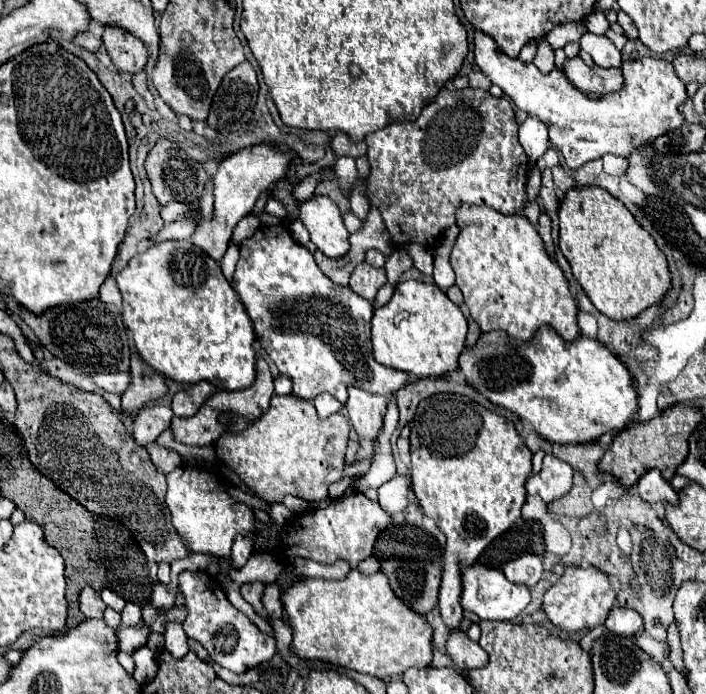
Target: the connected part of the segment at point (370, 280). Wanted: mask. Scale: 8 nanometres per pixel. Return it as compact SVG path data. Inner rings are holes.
M360 263L350 275L350 289L368 301L374 301L378 289L386 283L386 271L368 263Z

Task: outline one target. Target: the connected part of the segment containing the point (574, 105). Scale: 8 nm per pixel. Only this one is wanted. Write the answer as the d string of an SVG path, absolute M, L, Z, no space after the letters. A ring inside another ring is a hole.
M480 31L474 33L474 61L494 85L502 87L520 111L538 117L546 125L550 143L564 155L570 169L578 169L606 153L626 157L648 141L680 129L680 125L686 123L682 115L682 105L688 99L686 83L676 77L673 65L664 59L644 57L638 61L624 61L622 67L632 67L632 73L624 73L624 89L600 99L590 99L580 93L558 69L544 75L534 63L510 59L506 53L500 53L492 37Z

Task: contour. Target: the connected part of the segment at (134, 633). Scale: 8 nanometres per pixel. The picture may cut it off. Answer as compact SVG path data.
M134 627L122 629L122 631L120 631L120 651L132 653L134 649L138 649L140 645L146 643L148 633L150 633L148 627L144 627L144 629L134 629Z

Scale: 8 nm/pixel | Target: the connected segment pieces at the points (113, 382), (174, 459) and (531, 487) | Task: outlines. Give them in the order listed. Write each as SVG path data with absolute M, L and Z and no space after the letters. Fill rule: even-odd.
M102 373L102 375L92 375L92 379L104 391L118 393L118 395L122 395L130 385L130 373Z
M156 443L146 445L146 451L148 451L152 463L156 465L156 469L160 469L160 473L164 473L164 475L166 475L166 473L172 473L176 467L182 465L182 457L180 457L176 451L158 447Z
M546 455L540 473L528 477L526 491L546 503L556 501L572 489L572 473L574 469L568 463L556 459L554 455Z

